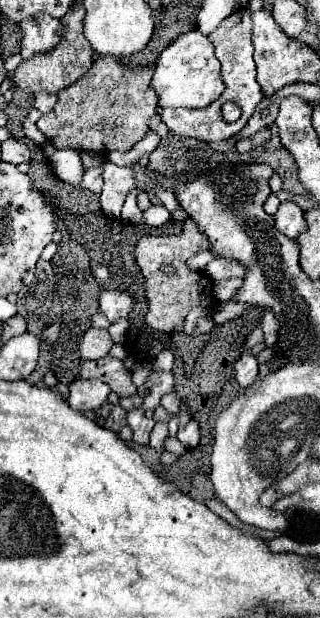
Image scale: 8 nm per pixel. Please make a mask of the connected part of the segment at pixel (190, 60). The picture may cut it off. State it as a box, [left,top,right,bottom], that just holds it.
[152,30,224,108]

